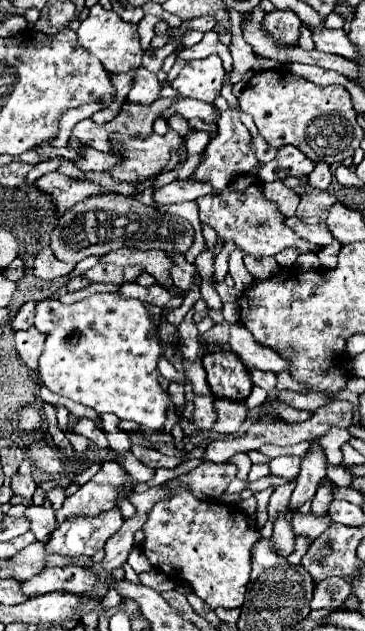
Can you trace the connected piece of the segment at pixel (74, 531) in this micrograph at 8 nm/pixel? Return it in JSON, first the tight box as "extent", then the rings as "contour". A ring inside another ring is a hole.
{"extent":[46,508,122,556],"contour":[[[120,508],[98,514],[96,518],[68,518],[68,522],[62,522],[46,542],[48,554],[92,556],[96,550],[104,548],[116,530],[120,530],[122,520]]]}

